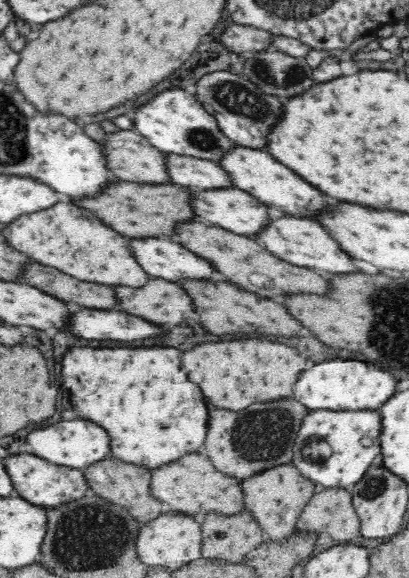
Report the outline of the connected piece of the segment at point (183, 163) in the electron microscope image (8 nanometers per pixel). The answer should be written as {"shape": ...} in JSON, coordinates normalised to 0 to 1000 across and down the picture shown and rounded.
{"shape":[[[403,265],[403,272],[418,303],[416,315],[484,330],[575,325],[565,299],[535,280],[423,265]]]}

